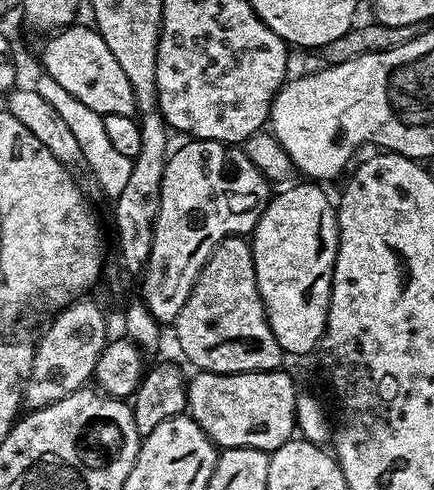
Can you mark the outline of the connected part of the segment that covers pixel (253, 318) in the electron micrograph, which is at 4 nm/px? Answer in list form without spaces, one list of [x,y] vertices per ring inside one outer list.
[[[247,237],[224,238],[216,245],[210,260],[206,260],[190,296],[186,296],[186,304],[182,304],[182,312],[178,312],[174,329],[181,352],[196,365],[197,371],[245,374],[281,369],[283,362],[280,361],[285,361],[286,355],[278,340],[274,340],[274,332],[270,332],[266,308],[262,304],[262,296],[258,292],[258,280],[254,276],[252,243]]]

